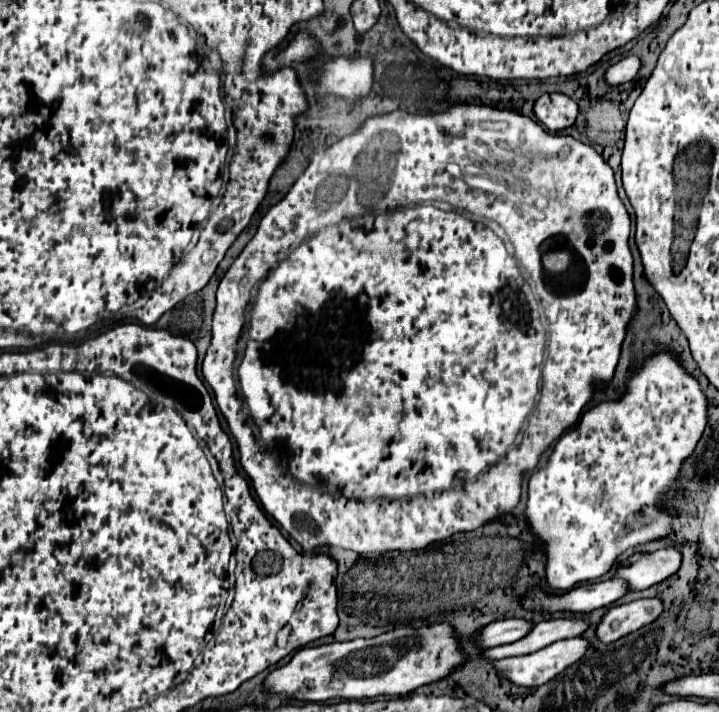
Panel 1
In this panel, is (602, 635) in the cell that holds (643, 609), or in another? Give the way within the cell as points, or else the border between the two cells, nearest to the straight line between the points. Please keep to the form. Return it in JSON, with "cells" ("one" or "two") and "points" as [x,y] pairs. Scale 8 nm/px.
{"cells":"one","points":[[622,629]]}

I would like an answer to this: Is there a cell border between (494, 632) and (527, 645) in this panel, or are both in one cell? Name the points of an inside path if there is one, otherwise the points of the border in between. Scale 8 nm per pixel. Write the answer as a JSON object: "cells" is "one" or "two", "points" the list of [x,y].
{"cells":"two","points":[[487,649],[520,641],[531,632],[534,625]]}

